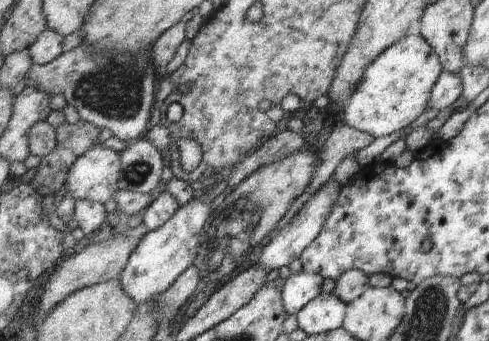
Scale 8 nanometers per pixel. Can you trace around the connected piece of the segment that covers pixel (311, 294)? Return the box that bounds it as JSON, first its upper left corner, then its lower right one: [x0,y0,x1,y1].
[281,271,323,315]

